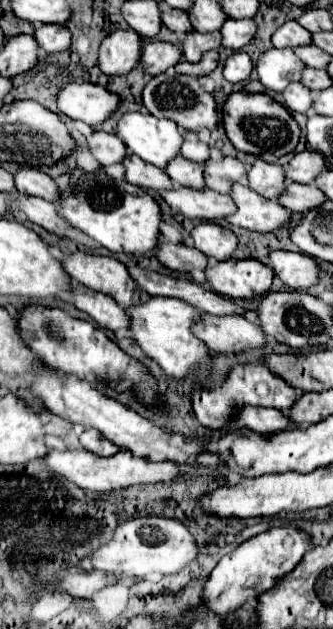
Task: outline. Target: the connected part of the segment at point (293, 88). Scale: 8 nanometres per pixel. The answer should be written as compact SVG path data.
M289 83L289 87L285 87L285 91L281 93L283 99L285 99L285 105L291 109L291 111L297 111L297 113L305 113L311 109L311 103L313 103L313 97L311 97L311 91L307 87L303 87L301 83Z

